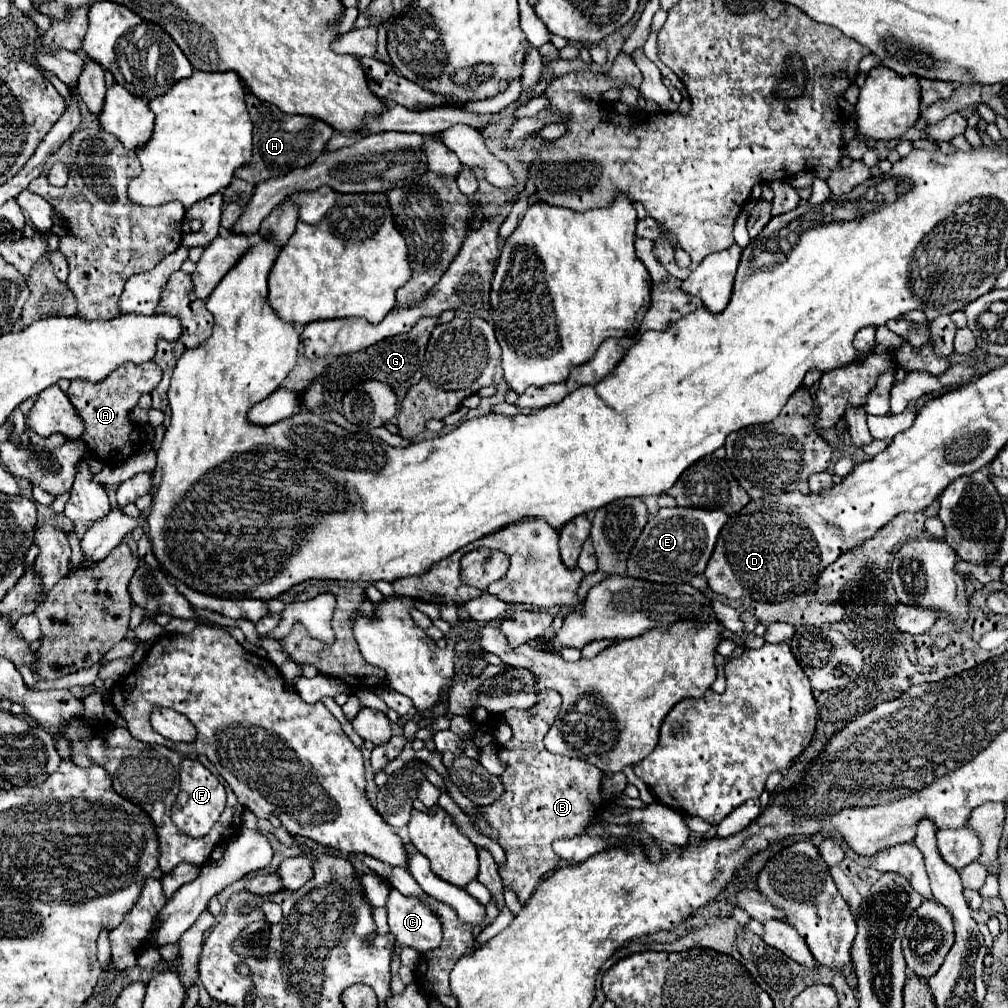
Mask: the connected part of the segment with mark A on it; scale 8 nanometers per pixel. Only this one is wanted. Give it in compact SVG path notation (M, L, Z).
M123 363L115 371L111 371L103 381L85 381L77 379L71 381L71 387L67 391L67 397L79 411L83 423L85 423L85 433L83 441L93 449L105 463L117 463L119 459L129 459L137 447L139 447L139 429L131 423L129 411L135 407L139 397L143 393L151 393L157 383L161 381L161 369L153 363Z

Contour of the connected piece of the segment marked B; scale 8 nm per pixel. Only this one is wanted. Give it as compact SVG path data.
M541 691L537 703L527 711L515 708L505 711L502 716L505 723L513 729L511 741L497 747L497 757L503 763L505 771L501 773L503 795L491 805L481 807L481 813L487 821L499 831L499 845L505 849L507 863L499 867L503 885L519 895L521 903L533 895L537 883L553 873L560 862L553 853L551 843L563 837L575 837L593 827L593 817L601 807L601 779L603 773L583 761L563 755L553 755L543 745L545 731L553 725L561 707L561 695L557 691Z

